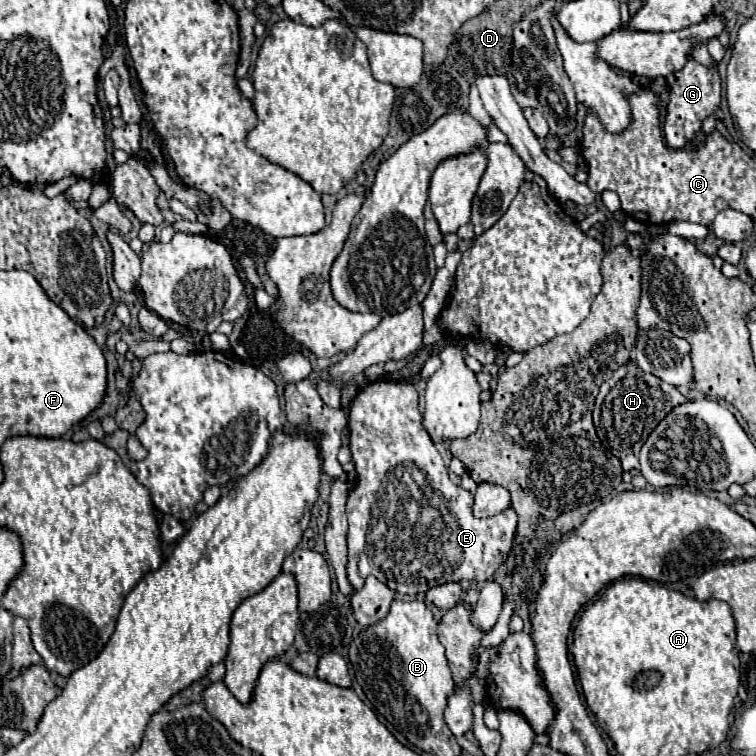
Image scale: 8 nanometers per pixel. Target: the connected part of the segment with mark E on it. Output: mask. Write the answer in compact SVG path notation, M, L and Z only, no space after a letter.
M374 381L360 389L350 405L350 451L356 465L358 483L348 493L348 581L356 591L362 589L364 579L374 575L380 583L396 585L396 593L418 597L428 587L460 581L488 581L494 571L506 561L512 549L516 531L516 511L512 507L498 515L478 519L472 513L474 493L454 485L448 469L430 441L430 435L420 425L422 415L418 409L418 393L408 381Z

